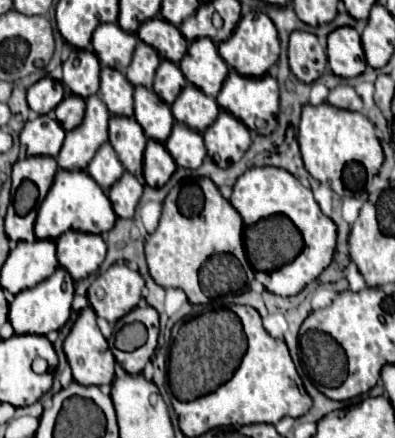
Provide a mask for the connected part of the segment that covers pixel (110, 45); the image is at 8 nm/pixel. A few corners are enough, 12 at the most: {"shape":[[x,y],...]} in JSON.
{"shape":[[100,24],[92,46],[100,64],[124,72],[136,34]]}

